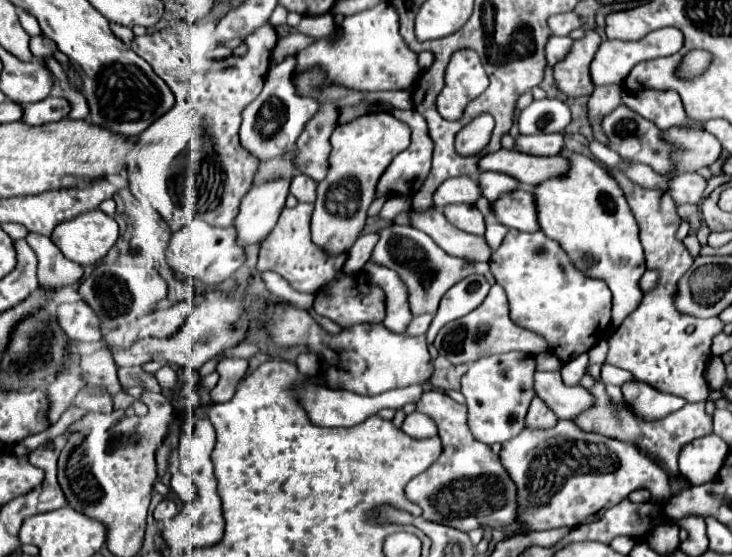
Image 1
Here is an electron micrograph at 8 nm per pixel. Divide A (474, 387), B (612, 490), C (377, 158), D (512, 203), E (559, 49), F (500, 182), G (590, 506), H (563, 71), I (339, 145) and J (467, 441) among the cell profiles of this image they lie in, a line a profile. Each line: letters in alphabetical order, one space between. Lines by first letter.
A
B G
C I
D
E
F
H
J

